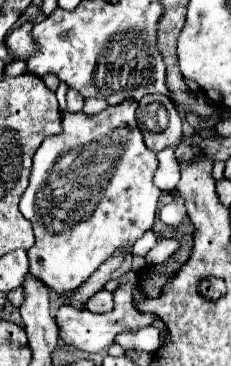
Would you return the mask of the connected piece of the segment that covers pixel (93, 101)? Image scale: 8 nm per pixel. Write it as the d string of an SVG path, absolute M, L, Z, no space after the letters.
M87 98L83 106L83 112L89 114L89 116L93 116L93 114L103 112L103 108L107 108L107 106L109 104L105 100L101 100L101 98Z

